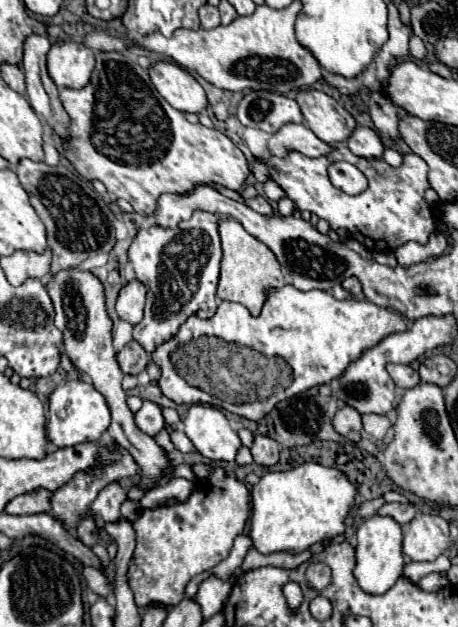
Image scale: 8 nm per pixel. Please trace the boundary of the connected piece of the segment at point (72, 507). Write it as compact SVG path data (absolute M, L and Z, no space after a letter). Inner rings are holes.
M128 452L120 456L120 464L108 464L108 468L96 468L96 472L80 472L80 476L72 476L64 488L52 494L52 514L72 530L106 484L132 478L136 472L138 464Z

